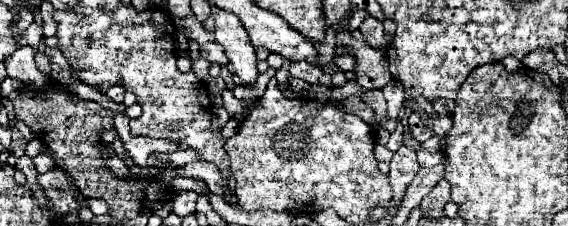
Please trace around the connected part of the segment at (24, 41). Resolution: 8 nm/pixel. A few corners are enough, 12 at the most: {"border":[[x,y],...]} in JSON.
{"border":[[32,23],[16,37],[16,47],[38,49],[44,33]]}

